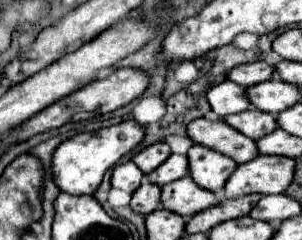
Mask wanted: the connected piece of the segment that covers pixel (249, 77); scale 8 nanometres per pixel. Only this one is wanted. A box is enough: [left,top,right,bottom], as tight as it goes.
[228,60,274,86]

